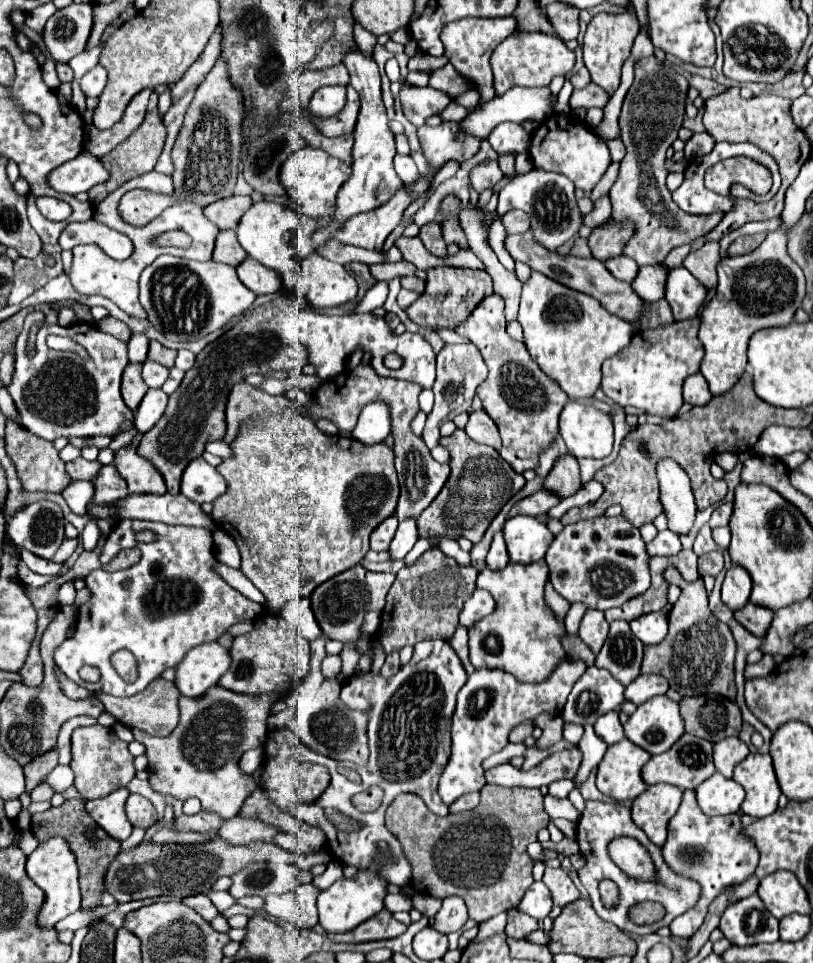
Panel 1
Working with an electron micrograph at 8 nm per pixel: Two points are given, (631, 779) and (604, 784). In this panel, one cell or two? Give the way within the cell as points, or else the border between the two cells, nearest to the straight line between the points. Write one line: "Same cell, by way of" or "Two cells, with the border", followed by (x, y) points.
Same cell, by way of (618, 781)

